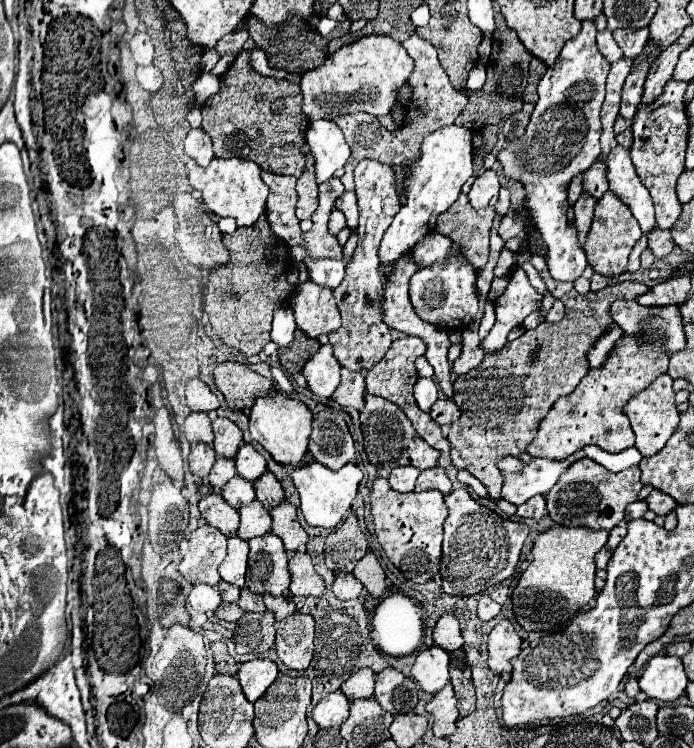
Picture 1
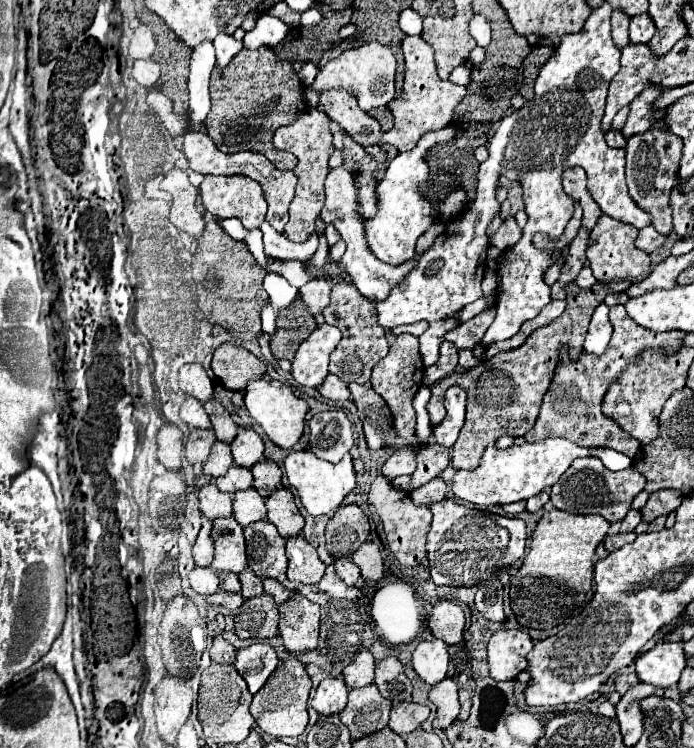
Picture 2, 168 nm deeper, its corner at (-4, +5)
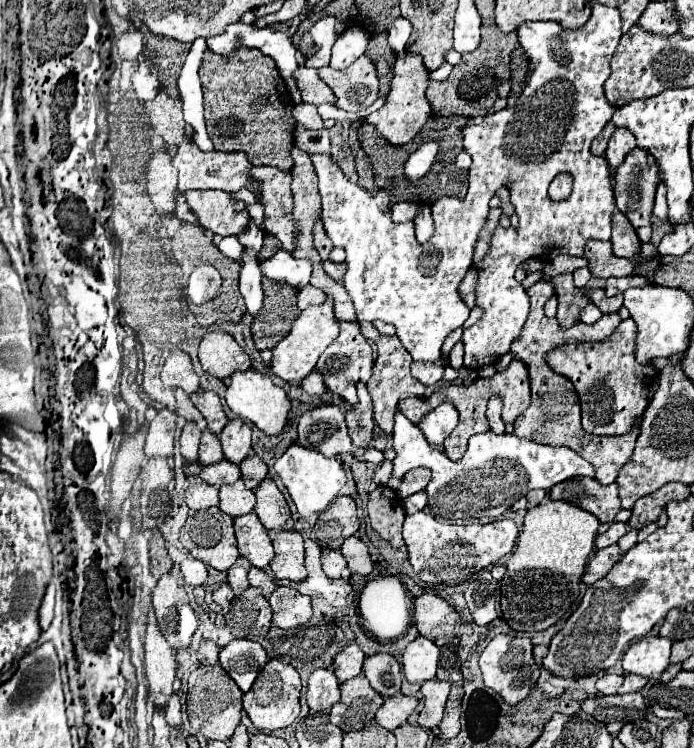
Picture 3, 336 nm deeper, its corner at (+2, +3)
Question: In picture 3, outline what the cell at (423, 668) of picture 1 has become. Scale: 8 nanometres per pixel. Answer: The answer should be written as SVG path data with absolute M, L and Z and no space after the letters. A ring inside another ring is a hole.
M417 636L403 652L403 672L411 684L423 684L435 678L439 648L425 636Z

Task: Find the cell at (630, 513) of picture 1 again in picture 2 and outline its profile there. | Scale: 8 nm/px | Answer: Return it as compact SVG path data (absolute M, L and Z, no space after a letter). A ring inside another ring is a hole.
M631 510L631 512L627 512L627 516L623 518L619 532L631 532L639 522L641 522L641 512L639 512L639 510Z

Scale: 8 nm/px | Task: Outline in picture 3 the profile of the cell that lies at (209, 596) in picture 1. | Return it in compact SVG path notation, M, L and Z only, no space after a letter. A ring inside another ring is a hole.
M187 558L181 562L181 574L183 574L187 586L191 586L191 588L203 586L207 580L207 566L201 564L201 560Z

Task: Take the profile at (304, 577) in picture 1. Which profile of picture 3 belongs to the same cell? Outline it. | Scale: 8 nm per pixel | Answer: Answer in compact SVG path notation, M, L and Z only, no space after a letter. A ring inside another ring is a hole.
M281 530L273 540L275 558L271 562L271 570L277 580L303 582L307 578L305 570L305 548L303 536L295 530Z

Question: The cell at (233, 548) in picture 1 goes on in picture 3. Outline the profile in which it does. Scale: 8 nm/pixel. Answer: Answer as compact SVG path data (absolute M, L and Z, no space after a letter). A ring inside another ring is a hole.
M219 508L191 512L187 524L181 528L181 544L189 550L189 554L193 558L197 558L217 570L229 570L235 564L235 560L239 558L237 540L233 534L233 518L227 516L225 512L221 512Z

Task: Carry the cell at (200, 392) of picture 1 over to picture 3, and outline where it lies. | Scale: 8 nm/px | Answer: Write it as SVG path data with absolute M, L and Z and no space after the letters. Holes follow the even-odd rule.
M173 350L165 360L165 366L161 370L161 380L165 386L183 388L187 396L191 396L193 392L199 392L201 388L199 376L191 366L191 358L181 350Z

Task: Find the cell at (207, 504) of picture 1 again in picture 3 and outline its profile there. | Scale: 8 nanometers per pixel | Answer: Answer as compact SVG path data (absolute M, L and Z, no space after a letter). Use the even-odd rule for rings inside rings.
M205 482L189 486L187 492L185 492L185 500L187 500L187 506L191 510L205 510L205 508L211 508L211 506L219 506L217 488L209 486Z

